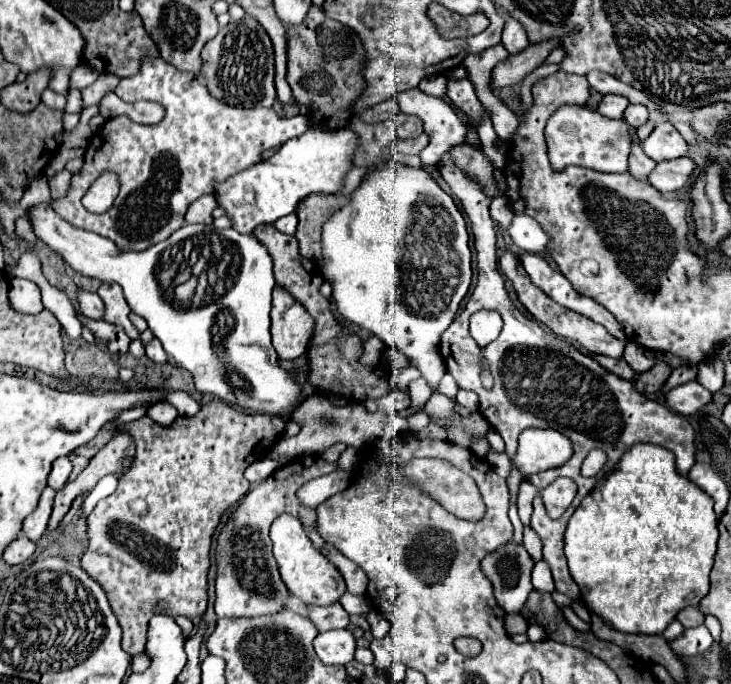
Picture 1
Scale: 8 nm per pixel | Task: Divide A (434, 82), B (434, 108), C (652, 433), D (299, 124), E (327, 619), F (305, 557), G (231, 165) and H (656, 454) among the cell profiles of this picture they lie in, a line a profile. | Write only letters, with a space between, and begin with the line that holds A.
A
B
C
D G
E
F
H

